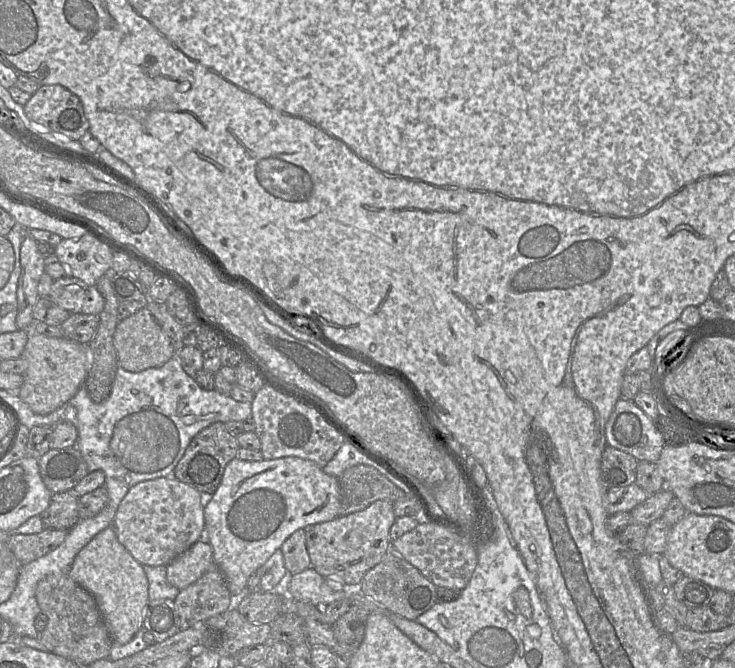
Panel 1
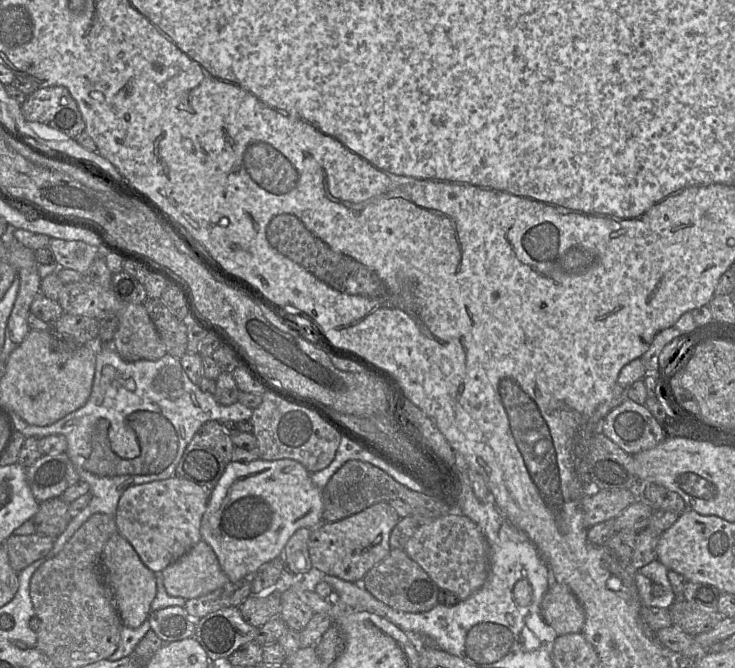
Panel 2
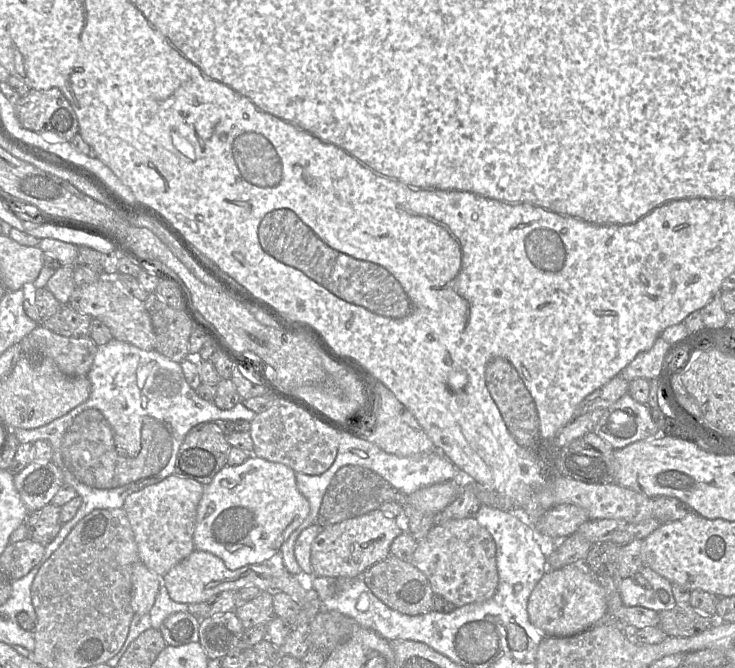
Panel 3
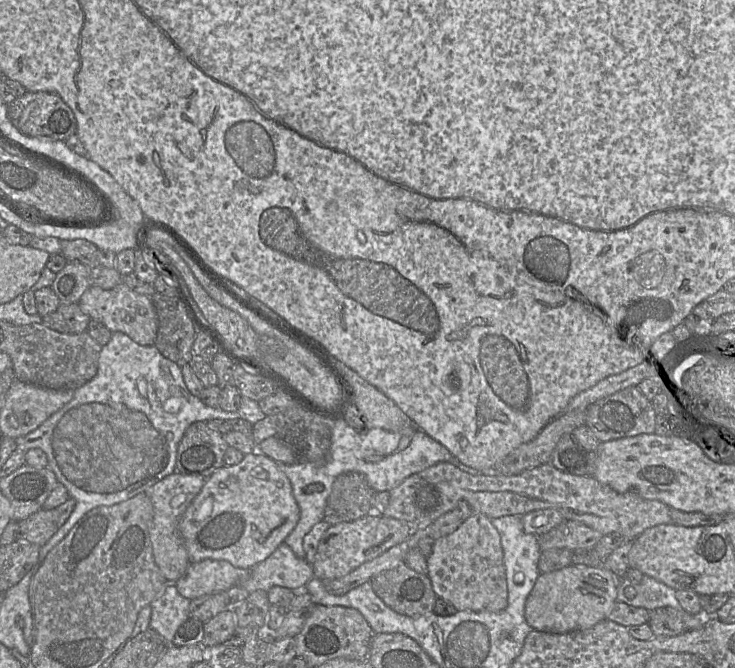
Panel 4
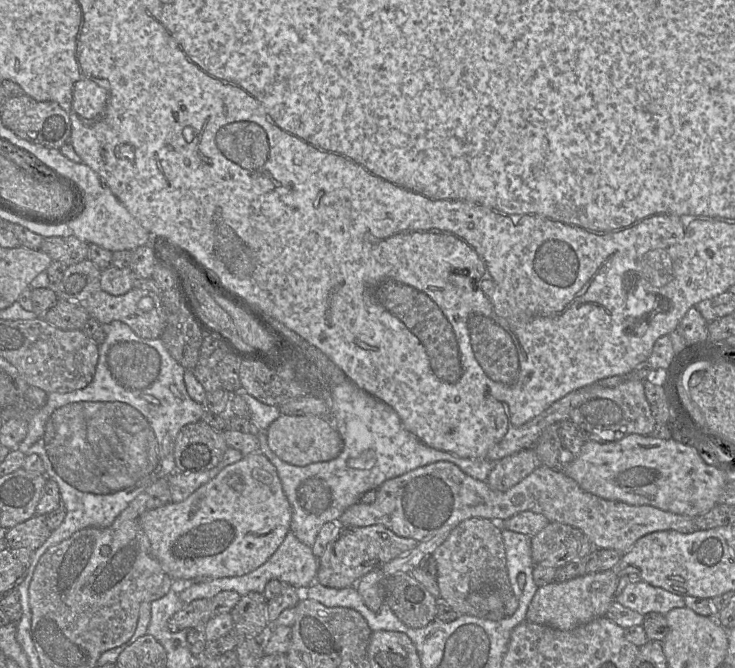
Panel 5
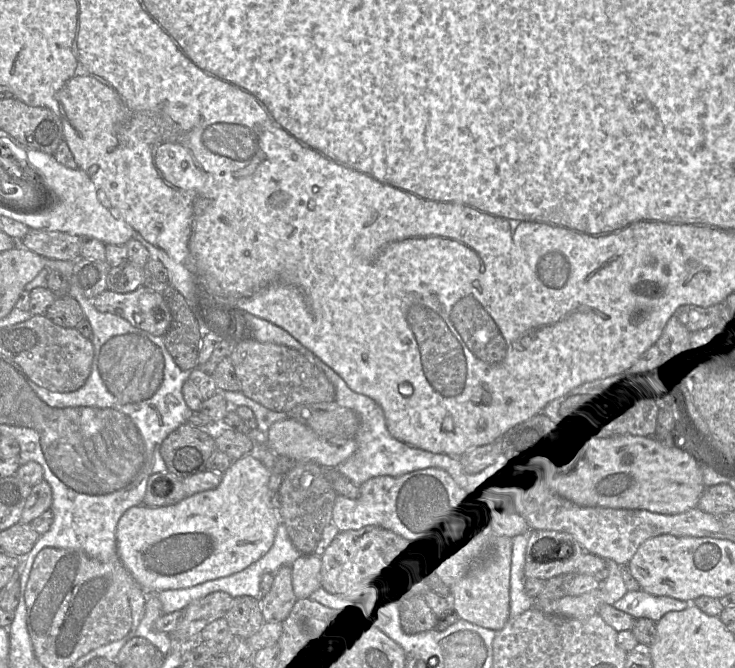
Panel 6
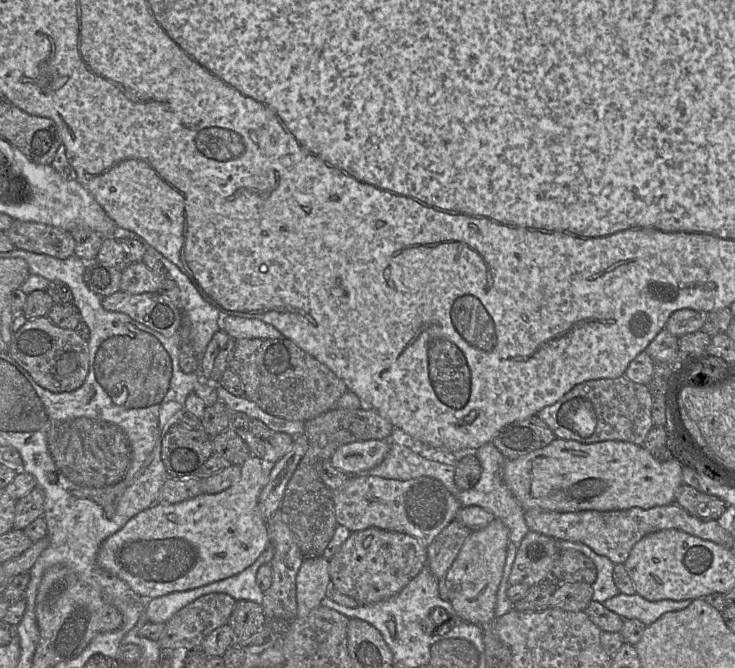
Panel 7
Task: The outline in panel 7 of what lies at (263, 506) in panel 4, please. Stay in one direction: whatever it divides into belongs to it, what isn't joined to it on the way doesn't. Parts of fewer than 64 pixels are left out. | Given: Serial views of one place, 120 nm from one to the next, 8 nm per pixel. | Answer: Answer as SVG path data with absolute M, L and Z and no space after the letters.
M251 455L241 465L239 479L215 494L200 494L179 503L155 503L132 517L120 530L105 539L97 563L105 571L125 581L143 599L186 591L239 574L262 554L269 544L267 521L258 509L258 498L268 482L268 468Z

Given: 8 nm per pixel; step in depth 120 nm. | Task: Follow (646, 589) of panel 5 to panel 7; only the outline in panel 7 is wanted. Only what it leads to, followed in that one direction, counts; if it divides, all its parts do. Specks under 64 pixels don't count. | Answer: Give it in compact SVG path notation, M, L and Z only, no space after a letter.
M620 592L618 595L605 600L602 604L623 619L638 619L648 626L664 613L684 609L692 601L692 599L649 601L637 593L627 595Z

